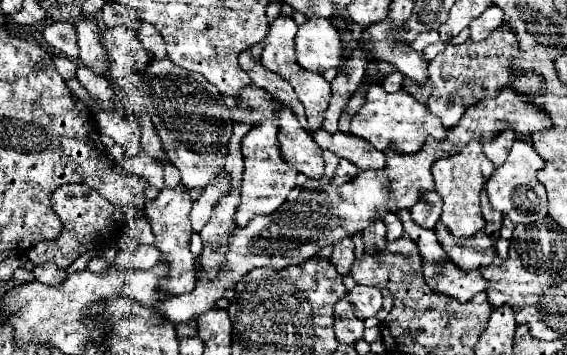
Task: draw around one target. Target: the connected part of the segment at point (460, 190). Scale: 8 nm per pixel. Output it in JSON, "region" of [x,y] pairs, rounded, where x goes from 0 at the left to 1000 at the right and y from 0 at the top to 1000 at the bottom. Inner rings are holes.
{"region":[[[831,397],[813,420],[813,431],[767,454],[760,482],[767,499],[767,538],[781,561],[781,600],[774,623],[792,645],[799,668],[834,668],[841,651],[855,639],[855,617],[845,583],[845,544],[859,515],[859,504],[866,499],[866,487],[873,482],[873,470],[848,420],[848,403]]]}

